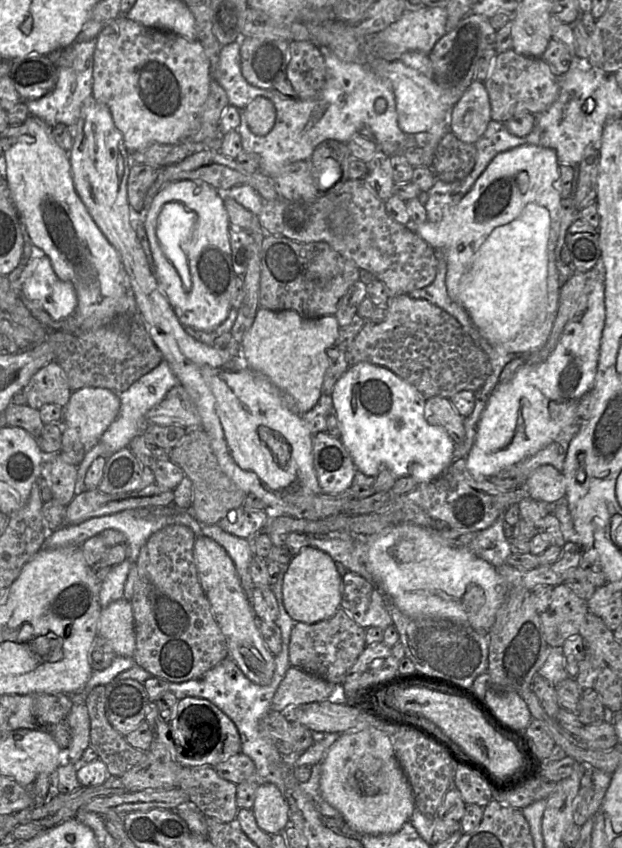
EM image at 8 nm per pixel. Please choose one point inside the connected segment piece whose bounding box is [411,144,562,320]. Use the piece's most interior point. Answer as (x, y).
(529, 173)

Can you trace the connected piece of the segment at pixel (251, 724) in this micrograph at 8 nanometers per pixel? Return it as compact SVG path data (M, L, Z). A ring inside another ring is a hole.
M288 564L280 565L280 567L281 572L278 581L274 585L270 586L275 594L278 604L279 615L276 623L281 630L282 637L281 651L274 657L275 670L271 682L264 686L255 684L245 676L230 656L221 661L215 667L208 670L199 678L180 683L170 682L167 680L165 680L165 682L169 686L169 690L173 692L179 700L185 697L203 698L210 701L221 711L223 711L236 725L241 738L241 750L254 762L256 777L261 780L261 783L272 783L276 785L289 805L290 796L281 776L281 767L282 764L294 764L296 767L296 760L298 757L284 757L276 748L272 740L263 735L259 730L259 720L270 711L272 698L286 672L291 667L289 661L291 632L294 625L296 623L300 623L294 621L285 609L283 603L283 578Z

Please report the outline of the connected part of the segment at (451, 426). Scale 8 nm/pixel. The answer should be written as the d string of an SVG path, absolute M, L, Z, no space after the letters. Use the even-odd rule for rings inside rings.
M440 396L427 398L425 411L429 421L441 425L456 444L464 441L464 417L457 412L450 399Z

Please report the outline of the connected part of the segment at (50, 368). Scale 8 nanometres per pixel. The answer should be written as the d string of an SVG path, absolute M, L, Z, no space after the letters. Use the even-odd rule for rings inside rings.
M56 361L47 363L33 374L22 391L26 404L37 410L45 404L65 407L72 392L64 371Z

